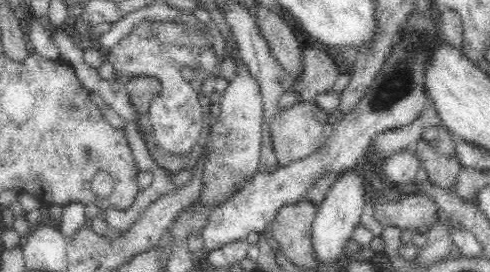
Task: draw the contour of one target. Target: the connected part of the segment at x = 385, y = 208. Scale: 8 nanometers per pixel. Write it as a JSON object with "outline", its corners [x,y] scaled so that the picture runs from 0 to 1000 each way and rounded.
{"outline":[[[865,710],[820,721],[814,743],[786,728],[786,743],[763,754],[765,801],[780,831],[837,842],[845,857],[873,857],[900,798],[900,765],[888,732]]]}

